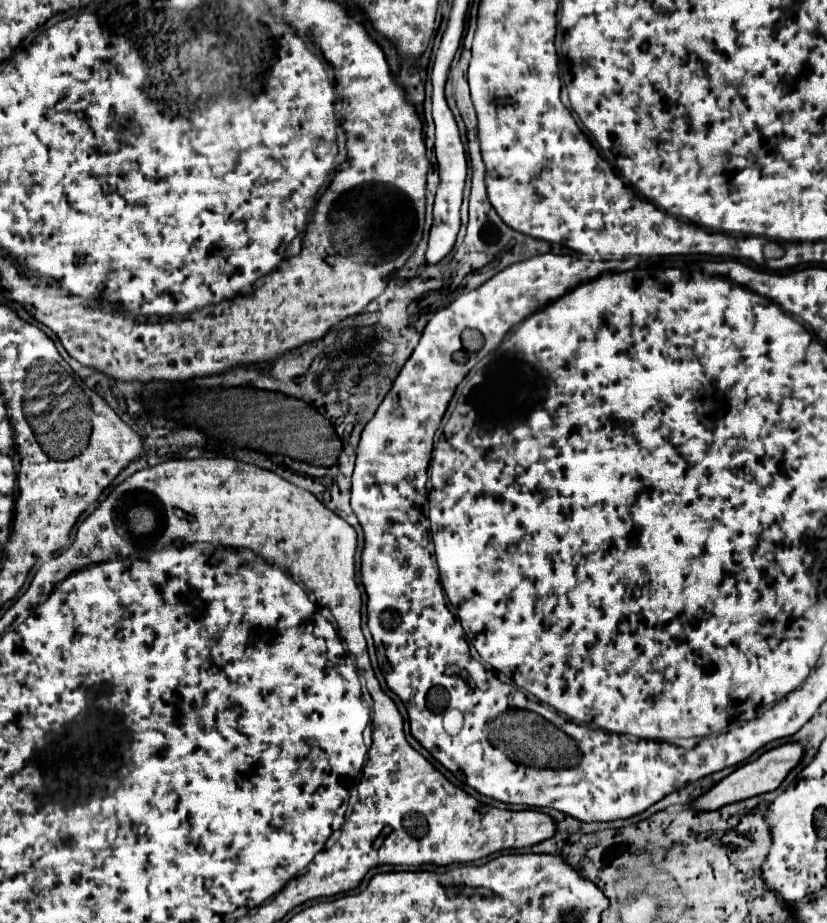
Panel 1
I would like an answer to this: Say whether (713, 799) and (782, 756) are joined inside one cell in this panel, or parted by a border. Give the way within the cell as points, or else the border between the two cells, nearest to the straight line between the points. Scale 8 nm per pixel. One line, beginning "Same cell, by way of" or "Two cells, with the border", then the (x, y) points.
Same cell, by way of (765, 760)

